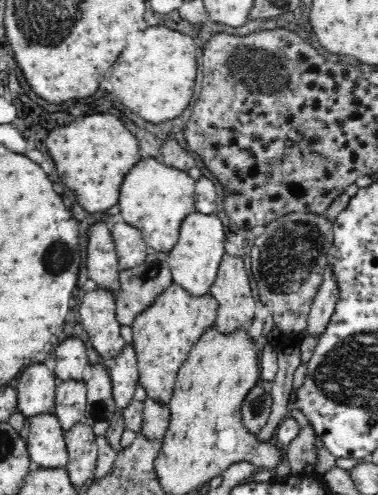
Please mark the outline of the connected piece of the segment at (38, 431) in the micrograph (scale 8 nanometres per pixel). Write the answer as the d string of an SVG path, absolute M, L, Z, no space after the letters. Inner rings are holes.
M54 413L29 418L30 431L26 437L29 458L40 468L64 468L68 463L68 448L64 431Z

